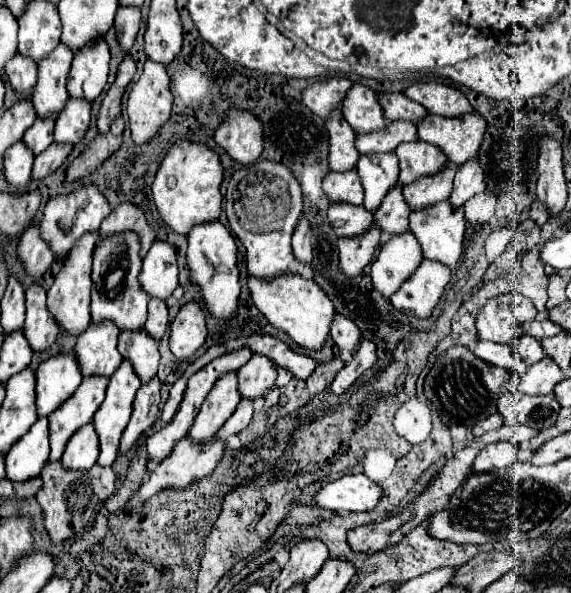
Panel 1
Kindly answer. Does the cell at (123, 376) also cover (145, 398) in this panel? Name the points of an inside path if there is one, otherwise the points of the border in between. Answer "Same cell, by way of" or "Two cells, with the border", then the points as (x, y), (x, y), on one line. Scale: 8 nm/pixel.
Two cells, with the border (119, 454), (121, 438), (124, 429), (126, 428), (128, 421), (130, 420), (132, 405), (136, 393), (143, 384)

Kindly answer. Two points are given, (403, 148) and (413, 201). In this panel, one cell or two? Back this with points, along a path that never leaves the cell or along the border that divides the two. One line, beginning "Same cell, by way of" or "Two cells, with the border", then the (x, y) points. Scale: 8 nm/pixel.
Two cells, with the border (405, 186), (424, 175), (438, 173), (438, 171), (441, 171), (446, 166), (449, 160)

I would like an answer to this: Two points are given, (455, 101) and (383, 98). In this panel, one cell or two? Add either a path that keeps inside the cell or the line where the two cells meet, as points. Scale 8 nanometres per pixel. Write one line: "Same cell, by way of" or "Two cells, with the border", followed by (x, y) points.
Two cells, with the border (403, 92), (404, 95), (408, 97), (408, 99), (411, 99), (416, 103), (420, 103), (420, 105), (423, 105), (426, 108), (426, 111), (429, 112)

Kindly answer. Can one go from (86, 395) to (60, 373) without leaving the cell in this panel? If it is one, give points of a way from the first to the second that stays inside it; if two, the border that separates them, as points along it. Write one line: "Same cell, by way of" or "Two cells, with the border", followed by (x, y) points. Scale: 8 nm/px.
Two cells, with the border (48, 417), (52, 414), (52, 411), (55, 411), (55, 408), (61, 407), (62, 403), (69, 399), (74, 394), (74, 391), (78, 390), (83, 377)

